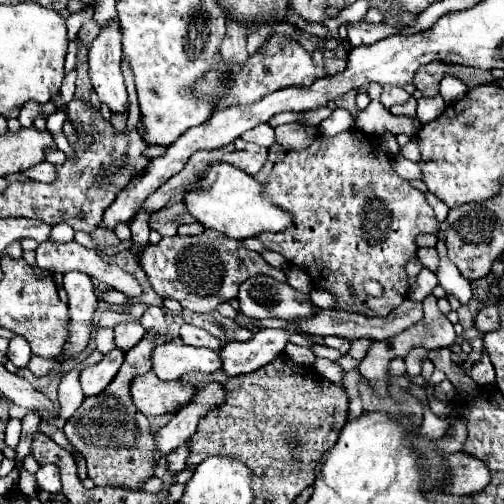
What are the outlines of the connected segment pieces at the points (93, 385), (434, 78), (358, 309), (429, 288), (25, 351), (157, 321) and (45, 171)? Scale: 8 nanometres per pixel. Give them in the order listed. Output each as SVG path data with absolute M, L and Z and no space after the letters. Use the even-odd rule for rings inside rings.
M115 348L109 354L105 354L105 358L97 366L83 368L79 378L81 378L81 388L83 388L85 396L95 396L95 394L103 392L103 388L107 388L109 382L119 372L123 358L125 358L125 352Z
M427 64L415 72L413 84L423 92L425 98L433 98L439 94L439 82L443 76L457 76L447 64Z
M361 130L341 132L331 138L317 136L309 148L287 152L285 158L273 166L269 182L263 186L263 196L281 210L289 212L293 226L281 232L261 232L257 240L261 240L267 250L283 254L289 262L293 262L293 266L307 270L313 288L335 296L335 310L355 312L367 318L385 318L391 308L405 300L409 290L405 264L417 254L415 236L421 232L435 234L439 226L425 194L415 190L407 180L399 178L393 172L391 160L381 148L379 138ZM365 280L379 282L383 286L383 294L379 298L369 298L363 290Z
M423 268L417 275L417 280L411 286L408 297L417 302L422 302L425 296L432 293L433 289L438 285L435 273Z
M13 336L9 340L9 350L7 350L7 358L15 364L17 368L26 367L32 351L28 341L22 336Z
M147 306L147 310L141 316L141 324L145 328L157 328L161 338L167 338L167 322L163 318L163 308L159 306Z
M41 162L41 164L37 164L35 168L29 168L29 170L25 172L25 176L29 176L31 180L37 180L37 182L45 182L45 184L55 182L55 178L57 178L55 166L53 166L51 162Z

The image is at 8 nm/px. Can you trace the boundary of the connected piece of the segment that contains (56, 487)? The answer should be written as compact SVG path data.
M45 464L35 474L37 486L49 494L61 492L61 480L59 480L59 468L51 468L51 464Z

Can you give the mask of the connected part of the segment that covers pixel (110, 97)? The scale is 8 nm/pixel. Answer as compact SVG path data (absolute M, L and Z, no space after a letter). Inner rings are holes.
M111 20L89 50L89 76L101 104L111 112L123 114L127 90L121 74L121 32L119 20Z

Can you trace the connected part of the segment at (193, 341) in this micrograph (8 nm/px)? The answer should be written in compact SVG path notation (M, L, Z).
M189 324L181 326L179 336L189 346L205 346L205 348L211 348L211 350L219 350L221 348L221 342L215 336L211 336L207 330L197 328L197 326L189 326Z

